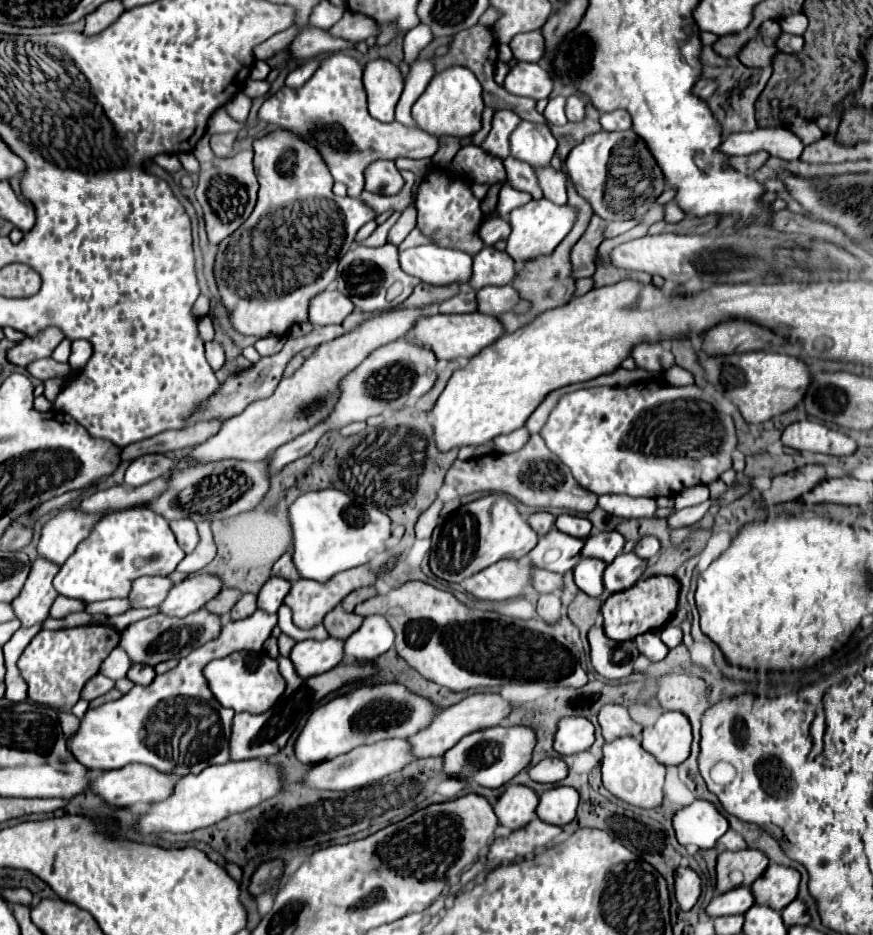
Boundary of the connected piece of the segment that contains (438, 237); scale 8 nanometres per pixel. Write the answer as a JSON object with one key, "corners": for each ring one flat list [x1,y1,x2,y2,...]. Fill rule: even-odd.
{"corners":[[444,171,428,173,418,187,416,207,418,207,416,229,420,229,420,233,424,237,428,237,434,245,460,249,468,255,476,255,484,247,484,243,476,235,476,229,482,221,480,201,472,195,470,185,464,183,462,179,452,181,452,179,446,177]]}

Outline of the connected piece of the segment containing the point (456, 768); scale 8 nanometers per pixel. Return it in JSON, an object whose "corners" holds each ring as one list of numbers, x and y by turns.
{"corners":[[490,727,462,737,444,755,444,773,456,779,474,779,482,787,498,789,514,779,532,759,532,749,536,745,536,733,530,727]]}

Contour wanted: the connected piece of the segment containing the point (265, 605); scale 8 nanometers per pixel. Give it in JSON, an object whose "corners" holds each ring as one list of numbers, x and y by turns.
{"corners":[[270,577,258,593,258,607,268,613,276,613,288,591,290,591,290,583,286,579]]}

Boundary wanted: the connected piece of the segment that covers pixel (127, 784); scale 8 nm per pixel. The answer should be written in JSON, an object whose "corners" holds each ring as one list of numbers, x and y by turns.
{"corners":[[130,763,130,765,122,767,122,769,100,773,98,777,92,779,90,789,110,805,130,807,134,803,156,803,156,801,168,799,172,795,174,785,176,785,176,781,172,779,172,775,160,773,158,769,152,769,148,765,142,765,142,763]]}

